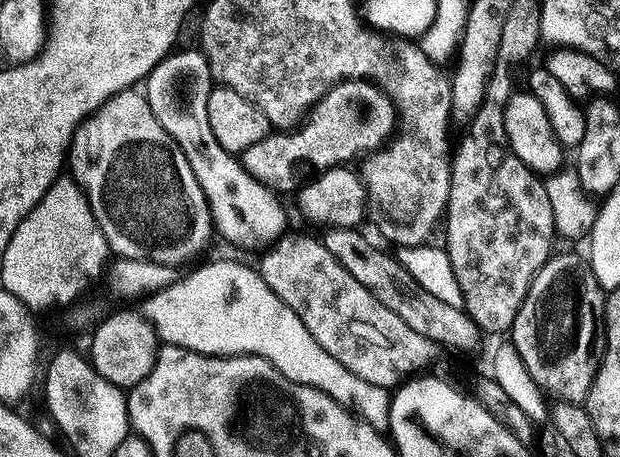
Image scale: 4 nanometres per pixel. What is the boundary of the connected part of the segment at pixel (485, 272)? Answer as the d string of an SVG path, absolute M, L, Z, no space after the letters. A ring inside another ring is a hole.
M500 50L497 52L496 67L493 68L492 76L488 81L487 87L484 92L483 103L476 108L475 113L470 115L469 122L471 127L467 130L467 135L459 142L459 151L454 151L453 159L451 162L451 188L450 195L448 196L446 217L450 220L451 227L447 230L447 243L445 249L449 260L453 264L453 272L457 276L458 283L461 284L463 292L463 303L468 314L471 315L472 320L477 323L480 331L491 334L499 334L502 332L510 331L511 325L515 322L517 312L521 308L521 304L525 300L525 296L529 292L531 282L537 276L537 272L542 266L548 265L552 261L551 258L551 245L557 241L557 231L555 228L553 205L549 202L549 195L544 186L544 179L535 171L520 160L517 152L513 152L513 148L509 144L509 136L505 130L505 110L509 104L512 94L516 93L517 86L515 86L515 73L519 70L519 62L530 63L533 56L527 50Z

